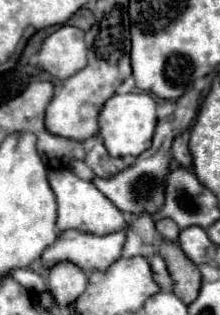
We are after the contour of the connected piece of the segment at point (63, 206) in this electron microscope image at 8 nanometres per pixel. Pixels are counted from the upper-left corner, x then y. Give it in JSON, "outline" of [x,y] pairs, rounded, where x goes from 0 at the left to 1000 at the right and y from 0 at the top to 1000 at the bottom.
{"outline":[[[314,537],[223,543],[223,587],[259,625],[259,657],[268,657],[259,727],[268,733],[341,727],[341,733],[405,733],[414,746],[505,746],[514,733],[568,733],[586,721],[559,676],[532,670],[532,657],[514,657],[514,644],[414,575],[359,568]]]}

